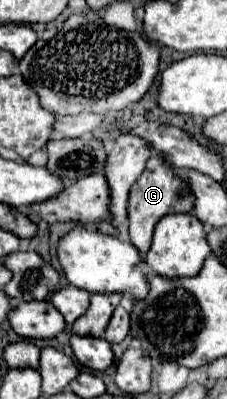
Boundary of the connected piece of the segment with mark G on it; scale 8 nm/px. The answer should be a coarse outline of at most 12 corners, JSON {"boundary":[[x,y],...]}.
{"boundary":[[152,153],[128,197],[130,243],[142,257],[168,213],[192,211],[176,169]]}

